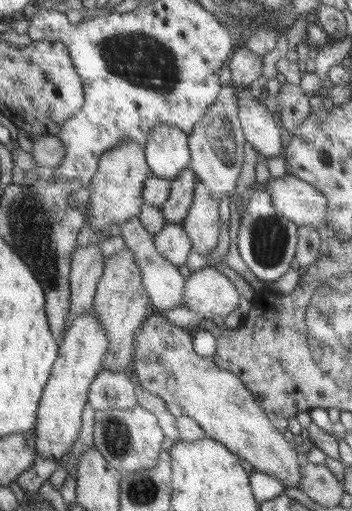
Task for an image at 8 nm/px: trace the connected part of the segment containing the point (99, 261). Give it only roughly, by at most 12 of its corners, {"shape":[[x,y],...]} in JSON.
{"shape":[[99,243],[77,247],[72,261],[72,307],[65,333],[91,310],[105,269]]}

